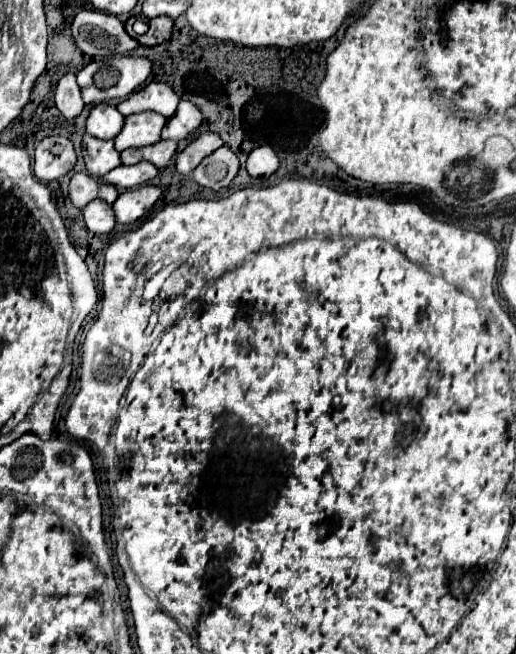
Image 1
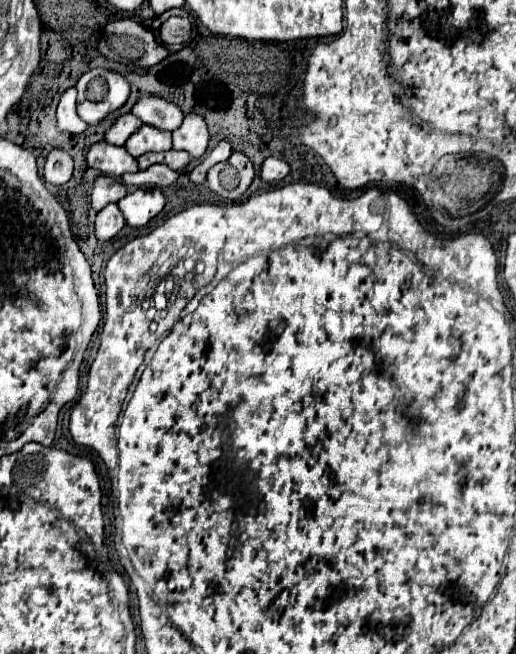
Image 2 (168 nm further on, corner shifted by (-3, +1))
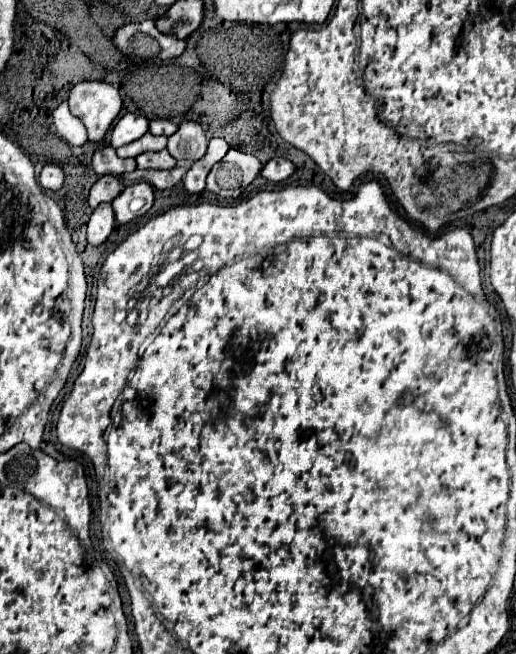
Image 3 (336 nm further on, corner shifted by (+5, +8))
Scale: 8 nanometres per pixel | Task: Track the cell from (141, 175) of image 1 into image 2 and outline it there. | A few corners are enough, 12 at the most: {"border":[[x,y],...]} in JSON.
{"border":[[153,164],[145,172],[125,174],[127,186],[175,184],[179,172],[169,166]]}

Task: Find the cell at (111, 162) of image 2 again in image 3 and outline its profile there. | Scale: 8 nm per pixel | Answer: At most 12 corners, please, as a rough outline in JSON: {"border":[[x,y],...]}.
{"border":[[111,145],[93,153],[97,175],[135,171],[135,159],[117,157]]}

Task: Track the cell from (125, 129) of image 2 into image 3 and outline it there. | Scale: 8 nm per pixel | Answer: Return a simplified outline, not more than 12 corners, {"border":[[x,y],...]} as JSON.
{"border":[[125,113],[111,131],[117,149],[147,133],[147,117]]}

